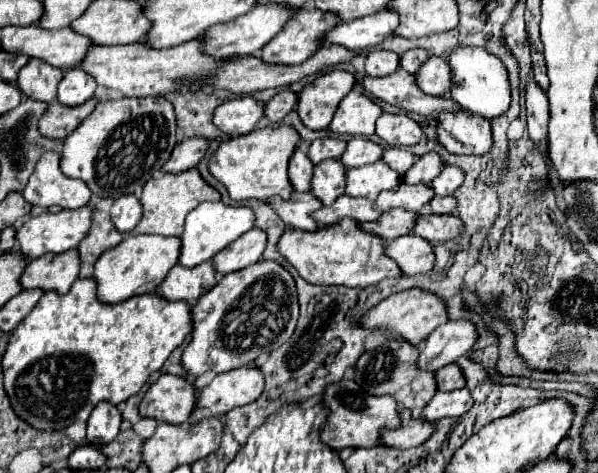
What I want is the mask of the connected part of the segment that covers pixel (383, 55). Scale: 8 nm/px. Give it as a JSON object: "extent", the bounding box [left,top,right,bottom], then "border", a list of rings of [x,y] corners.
{"extent":[366,49,400,77],"border":[[[376,49],[376,51],[370,51],[366,57],[366,73],[370,77],[392,75],[398,67],[400,67],[400,57],[394,51]]]}

